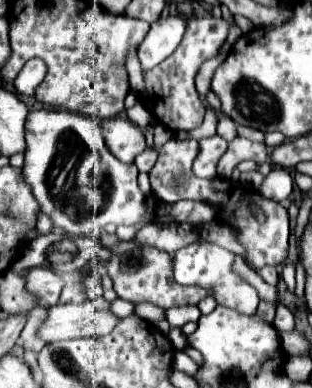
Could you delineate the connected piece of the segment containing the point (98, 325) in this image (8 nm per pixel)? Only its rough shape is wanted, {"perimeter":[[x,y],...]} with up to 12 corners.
{"perimeter":[[105,297],[51,307],[45,343],[111,333],[119,317]]}

